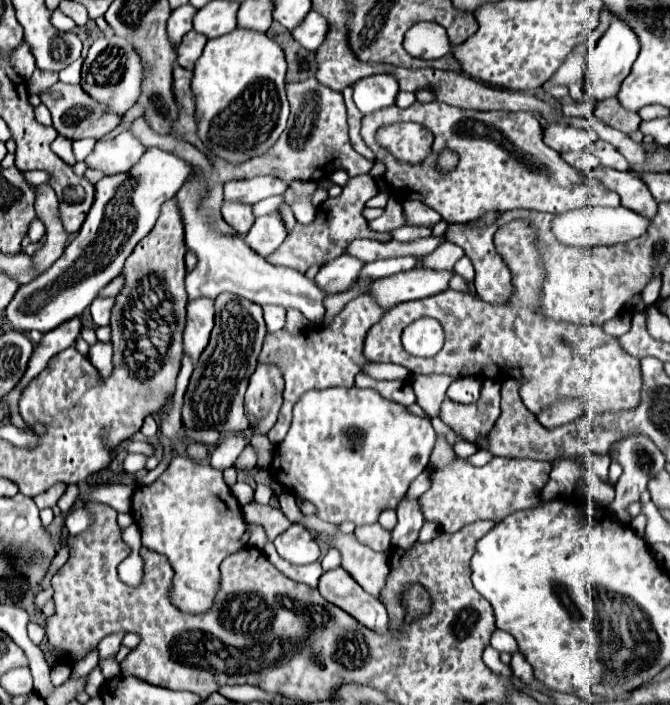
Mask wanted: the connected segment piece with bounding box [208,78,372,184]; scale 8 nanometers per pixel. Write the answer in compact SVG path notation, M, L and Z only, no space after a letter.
M314 78L288 84L286 92L288 92L288 102L290 102L290 120L288 120L288 128L284 130L276 146L268 150L268 154L260 158L250 158L248 162L242 162L240 166L232 166L226 162L220 164L218 160L214 160L212 172L208 174L212 182L224 184L230 180L240 180L240 178L274 176L290 184L294 180L320 182L320 180L330 178L336 170L344 170L350 178L370 172L372 162L360 156L350 144L346 106L340 92L320 86Z

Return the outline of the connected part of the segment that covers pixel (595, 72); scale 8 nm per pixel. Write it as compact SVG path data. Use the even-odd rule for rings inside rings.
M612 18L612 24L610 28L606 30L606 34L600 38L600 42L588 50L586 54L586 74L584 74L584 92L588 96L592 96L594 100L606 100L606 98L612 98L618 94L620 90L620 84L622 80L630 74L632 70L632 64L638 56L638 50L640 50L640 44L638 44L638 38L636 34L624 26L624 22L620 22L620 18Z

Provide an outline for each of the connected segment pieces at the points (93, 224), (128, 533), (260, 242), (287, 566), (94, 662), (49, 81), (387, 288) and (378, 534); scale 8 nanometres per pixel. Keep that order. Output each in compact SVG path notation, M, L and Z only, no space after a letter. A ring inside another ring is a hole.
M148 148L140 162L128 174L104 176L96 184L96 202L84 220L76 238L68 244L58 262L40 278L18 288L6 310L6 322L20 332L48 332L56 326L82 316L98 290L114 280L136 244L154 228L160 206L168 194L178 192L190 176L192 164L160 148Z
M136 524L128 526L126 530L122 530L122 540L132 548L132 552L138 552L142 548L142 544L140 544L140 530L138 530Z
M268 214L254 222L252 230L244 236L244 244L258 256L266 258L284 242L284 238L284 224L280 222L280 218L276 218L276 214Z
M268 542L268 544L264 546L264 554L266 554L266 558L268 558L280 572L284 572L286 576L290 576L292 580L298 580L298 582L308 584L308 586L312 586L312 588L318 586L318 578L322 576L322 566L320 566L320 562L314 562L314 564L308 564L308 566L292 566L290 562L286 562L284 558L278 556L278 552L276 552L276 548L274 548L272 542Z
M90 650L80 662L76 662L76 664L72 666L72 674L74 674L74 678L88 676L96 666L98 666L98 652L96 652L96 650Z
M34 70L32 78L28 80L28 88L32 94L38 94L42 90L46 90L48 86L52 86L54 82L58 82L58 72L46 72L46 70Z
M414 268L408 272L400 272L400 274L388 276L388 278L374 280L368 292L372 292L372 296L386 310L390 310L398 302L428 298L428 296L448 290L452 276L454 276L454 272L448 272L448 270L438 272L438 270Z
M380 524L356 526L354 536L358 538L360 544L366 544L372 550L378 550L378 552L386 552L390 548L390 532L384 530Z

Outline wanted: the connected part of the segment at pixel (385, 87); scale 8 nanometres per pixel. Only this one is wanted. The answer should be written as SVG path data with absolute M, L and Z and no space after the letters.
M388 74L362 78L352 88L354 88L354 102L364 116L394 106L396 96L400 92L398 82Z

